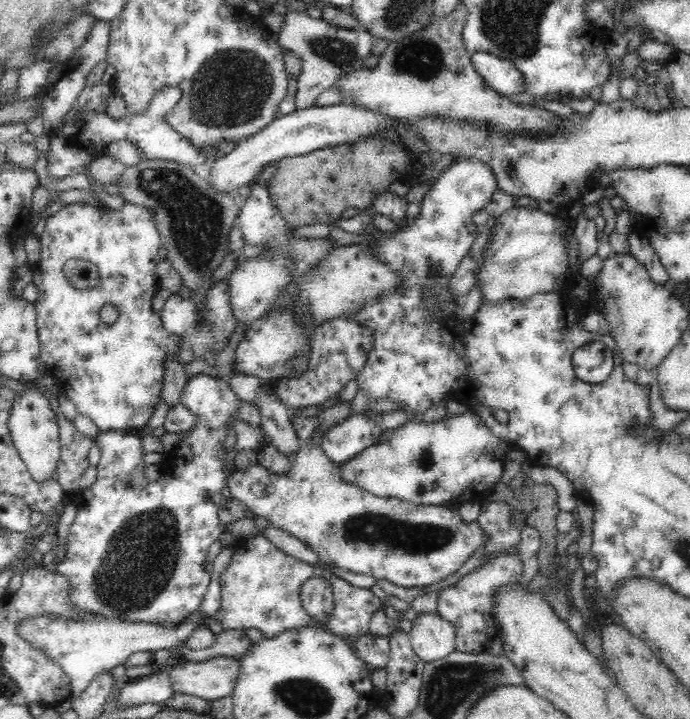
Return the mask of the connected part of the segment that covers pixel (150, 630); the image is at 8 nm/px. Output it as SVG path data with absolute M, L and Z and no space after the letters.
M200 612L184 620L178 628L163 628L156 624L131 624L130 622L111 621L102 617L87 617L82 621L68 621L62 616L27 616L17 625L18 637L30 647L42 651L48 659L60 665L60 669L70 679L71 697L76 699L90 685L90 680L104 670L112 670L118 664L125 664L134 653L152 654L156 650L172 648L186 639L197 629L201 622Z

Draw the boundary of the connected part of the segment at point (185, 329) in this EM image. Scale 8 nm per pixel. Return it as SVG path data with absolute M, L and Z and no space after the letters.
M169 294L159 317L166 331L179 337L184 337L197 322L194 303L179 294Z

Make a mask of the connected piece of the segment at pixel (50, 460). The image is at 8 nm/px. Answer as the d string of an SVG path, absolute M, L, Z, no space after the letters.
M27 390L25 393L17 394L11 408L8 424L12 440L19 450L30 477L36 483L56 479L55 472L60 462L61 444L59 424L56 421L50 400L39 391Z

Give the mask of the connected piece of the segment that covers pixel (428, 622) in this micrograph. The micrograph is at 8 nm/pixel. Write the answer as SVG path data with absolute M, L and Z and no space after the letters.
M433 611L416 615L409 639L417 656L429 663L456 651L455 634L454 626Z

